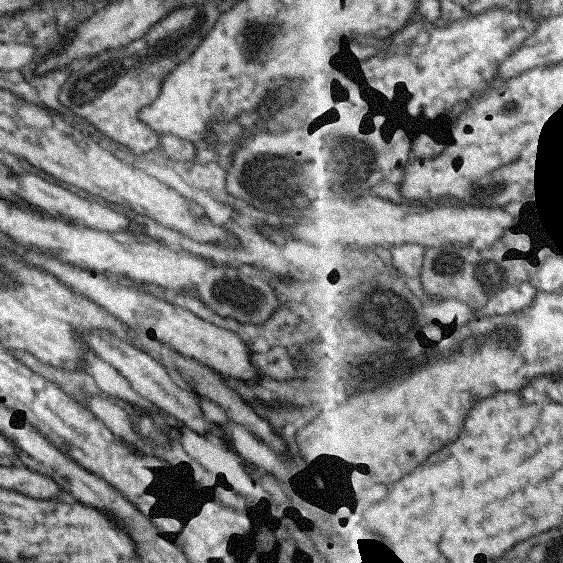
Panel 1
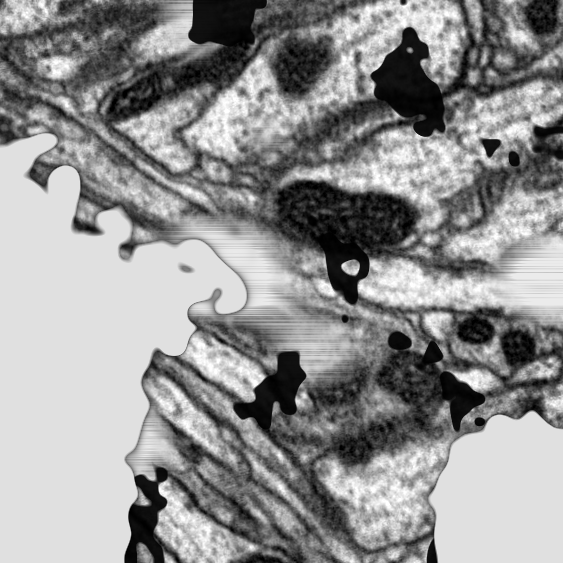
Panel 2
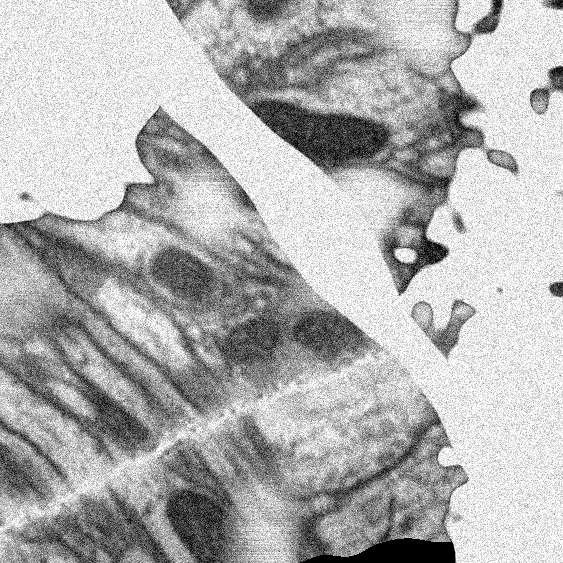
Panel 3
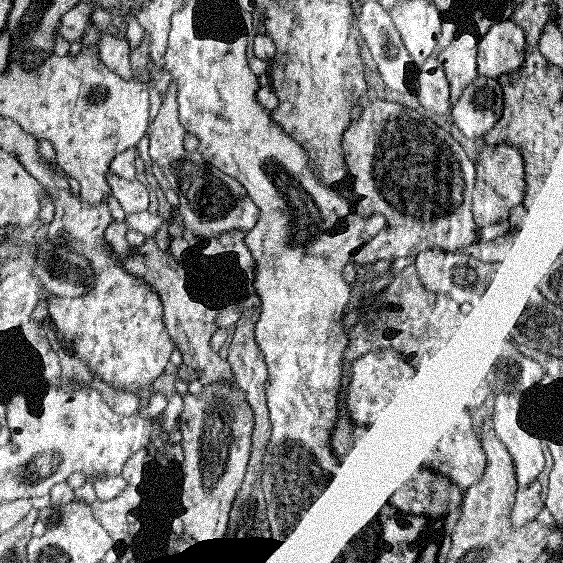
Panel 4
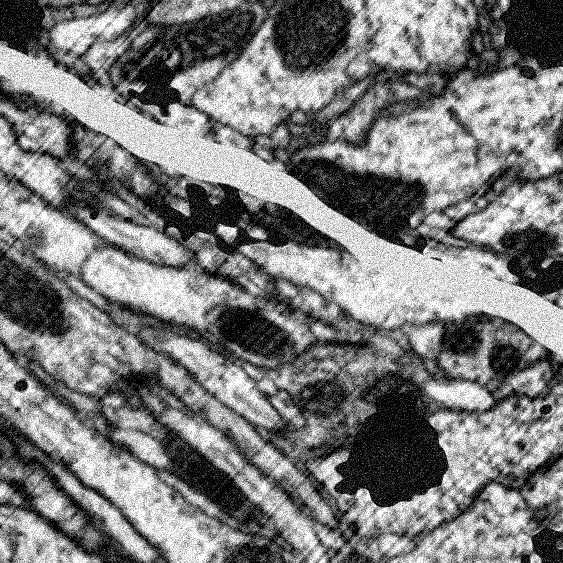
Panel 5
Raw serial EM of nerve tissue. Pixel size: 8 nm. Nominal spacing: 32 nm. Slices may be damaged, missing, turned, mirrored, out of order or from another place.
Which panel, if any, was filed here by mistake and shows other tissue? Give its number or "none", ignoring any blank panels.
4

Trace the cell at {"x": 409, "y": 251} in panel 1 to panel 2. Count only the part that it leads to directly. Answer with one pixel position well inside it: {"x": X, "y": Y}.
{"x": 438, "y": 324}

